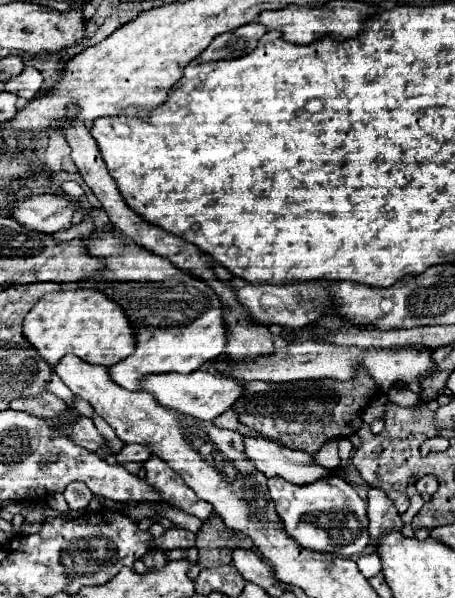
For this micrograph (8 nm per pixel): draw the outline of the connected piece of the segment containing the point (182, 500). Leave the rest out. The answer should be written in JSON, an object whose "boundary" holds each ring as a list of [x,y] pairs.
{"boundary":[[[152,455],[148,463],[144,463],[144,469],[146,469],[146,479],[152,481],[156,489],[160,489],[160,495],[164,497],[164,501],[172,503],[184,513],[196,515],[202,521],[210,517],[212,505],[196,497],[196,493],[188,489],[188,485],[184,485],[184,479],[176,471],[172,471],[166,461],[160,461],[160,457]]]}

